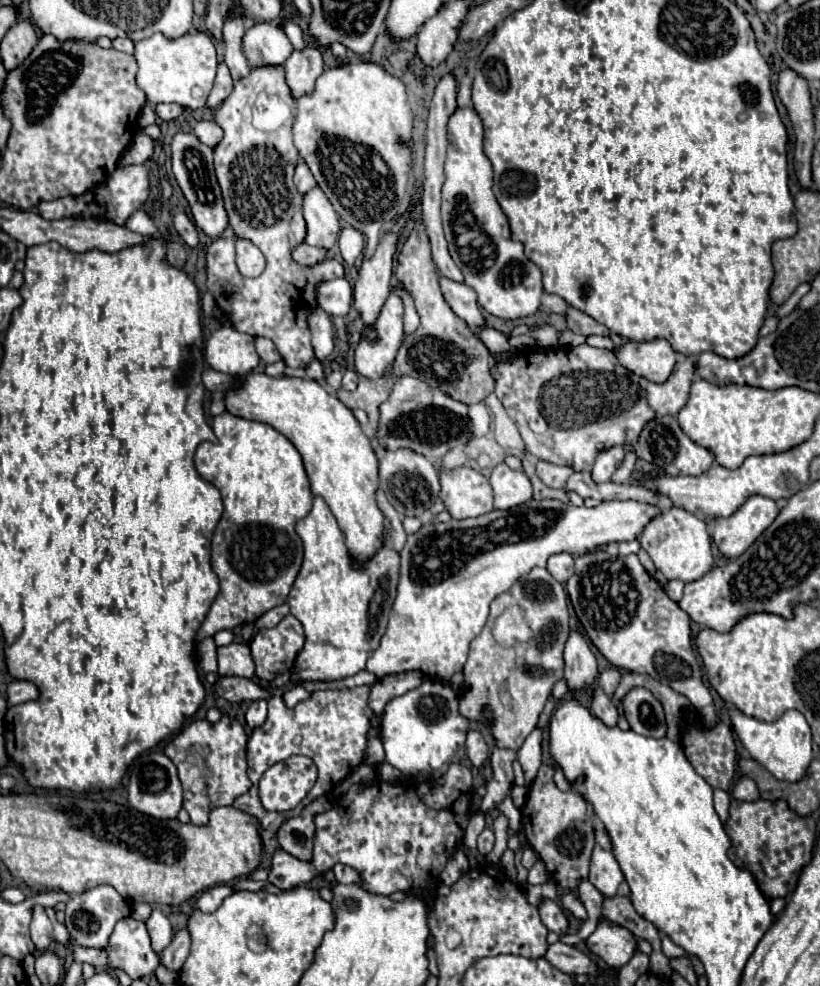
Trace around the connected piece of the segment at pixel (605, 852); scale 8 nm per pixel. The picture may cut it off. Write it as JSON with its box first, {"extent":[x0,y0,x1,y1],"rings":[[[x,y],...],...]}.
{"extent":[588,831,624,897],"rings":[[[596,831],[596,849],[592,853],[588,881],[604,897],[614,897],[618,891],[618,885],[624,881],[624,875],[620,871],[616,857],[612,855],[612,845],[610,845],[608,835],[604,831]]]}

